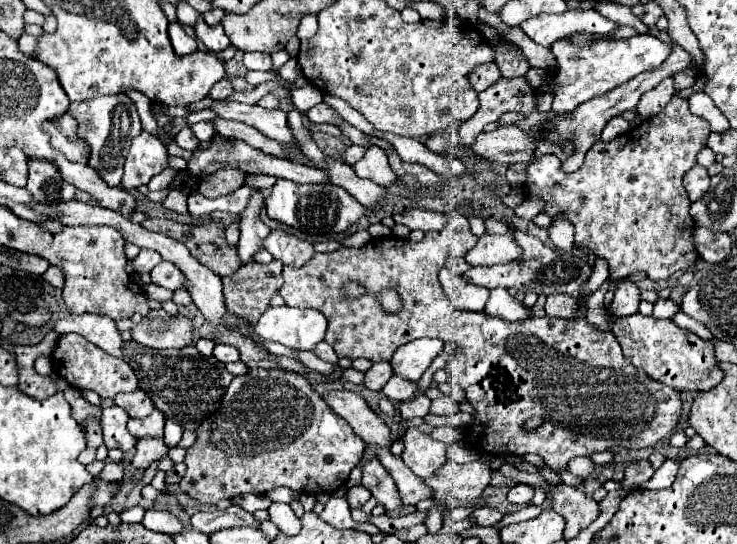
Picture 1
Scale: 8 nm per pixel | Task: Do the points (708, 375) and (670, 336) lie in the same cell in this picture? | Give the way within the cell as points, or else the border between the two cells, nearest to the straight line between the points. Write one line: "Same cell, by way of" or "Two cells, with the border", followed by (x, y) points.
Same cell, by way of (678, 342)

